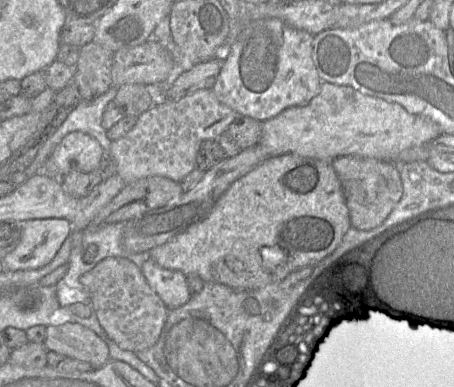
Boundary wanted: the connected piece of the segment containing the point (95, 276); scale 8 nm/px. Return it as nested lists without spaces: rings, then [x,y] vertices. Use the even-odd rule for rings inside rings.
[[[122,257],[103,259],[81,277],[81,283],[89,292],[102,328],[119,348],[138,352],[157,342],[169,310],[135,263]]]

